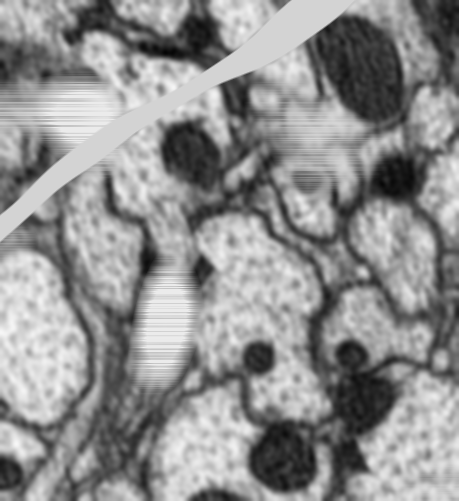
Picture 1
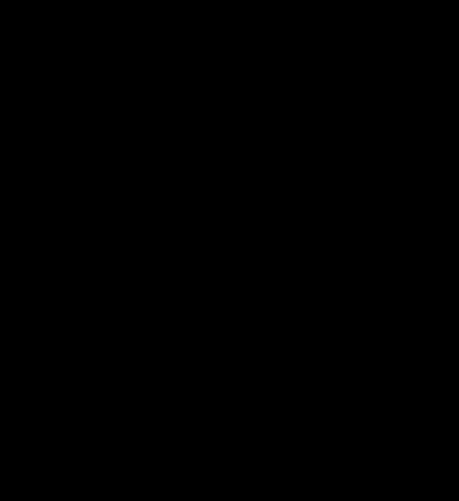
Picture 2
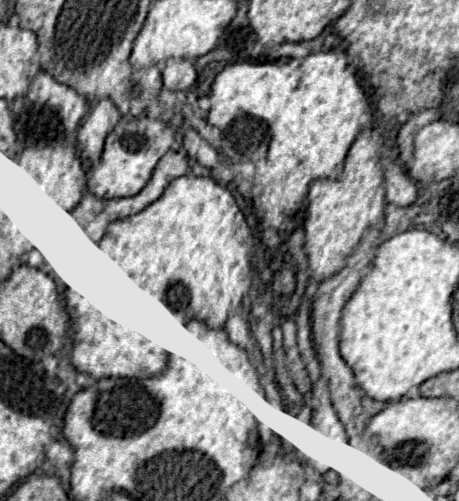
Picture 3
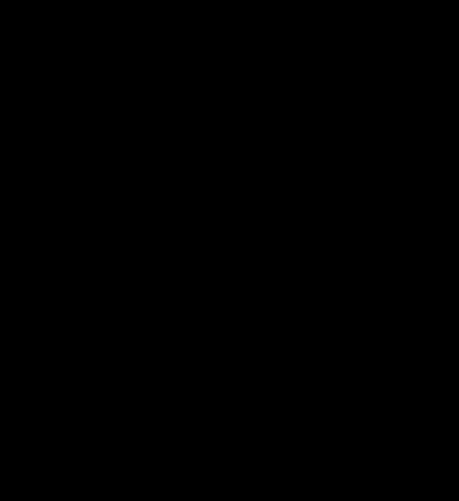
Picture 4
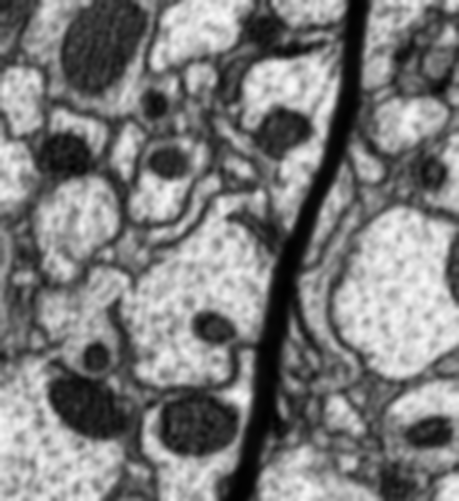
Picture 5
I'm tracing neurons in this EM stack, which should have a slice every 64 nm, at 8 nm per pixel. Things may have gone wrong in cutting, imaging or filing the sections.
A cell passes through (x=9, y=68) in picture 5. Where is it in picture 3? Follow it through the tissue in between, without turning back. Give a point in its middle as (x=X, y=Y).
(x=9, y=59)

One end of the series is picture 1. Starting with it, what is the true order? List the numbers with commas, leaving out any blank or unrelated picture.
1, 3, 5

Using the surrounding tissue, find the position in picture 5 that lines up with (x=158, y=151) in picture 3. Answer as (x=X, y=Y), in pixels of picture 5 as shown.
(x=192, y=171)

